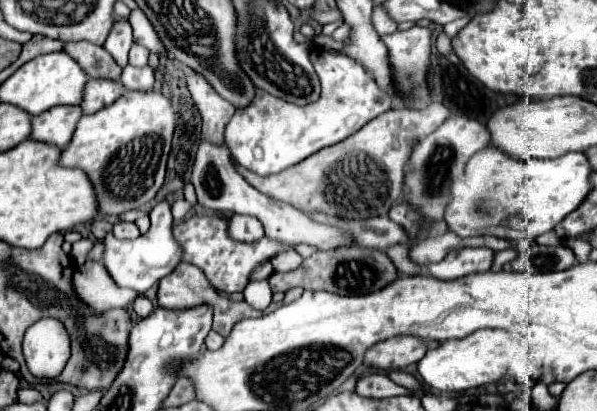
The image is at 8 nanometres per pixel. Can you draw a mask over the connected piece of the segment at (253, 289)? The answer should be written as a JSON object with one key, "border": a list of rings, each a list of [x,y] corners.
{"border":[[[268,277],[262,281],[250,281],[244,289],[244,299],[258,311],[264,311],[272,303],[272,287]]]}

